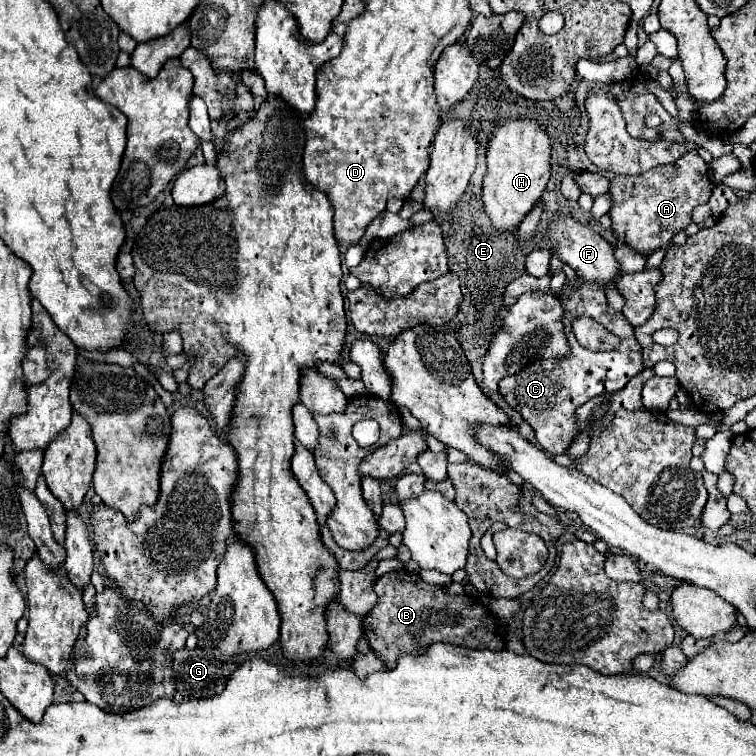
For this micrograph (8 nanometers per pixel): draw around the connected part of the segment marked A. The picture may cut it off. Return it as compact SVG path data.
M686 152L676 164L654 168L640 176L618 176L614 172L604 172L604 176L612 184L614 206L610 218L614 238L642 256L668 248L678 228L692 224L694 208L706 204L714 188L708 178L708 164L698 152Z

